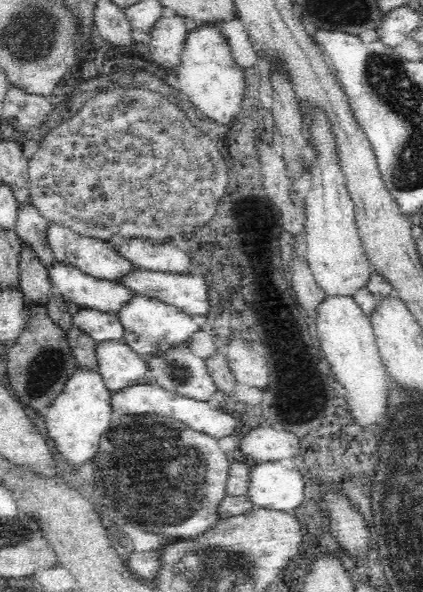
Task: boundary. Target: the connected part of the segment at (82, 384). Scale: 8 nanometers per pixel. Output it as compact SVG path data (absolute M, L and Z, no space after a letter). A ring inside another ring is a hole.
M82 367L72 371L72 376L51 402L45 416L48 436L54 439L60 459L68 461L72 468L89 464L99 449L101 436L110 428L113 392L104 383L96 367Z

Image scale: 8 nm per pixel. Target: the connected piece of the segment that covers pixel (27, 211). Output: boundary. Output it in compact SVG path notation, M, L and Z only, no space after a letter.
M30 200L19 204L15 230L19 238L21 238L20 242L34 248L36 256L49 268L56 263L54 251L52 251L52 247L48 243L50 226L46 218L32 205Z

